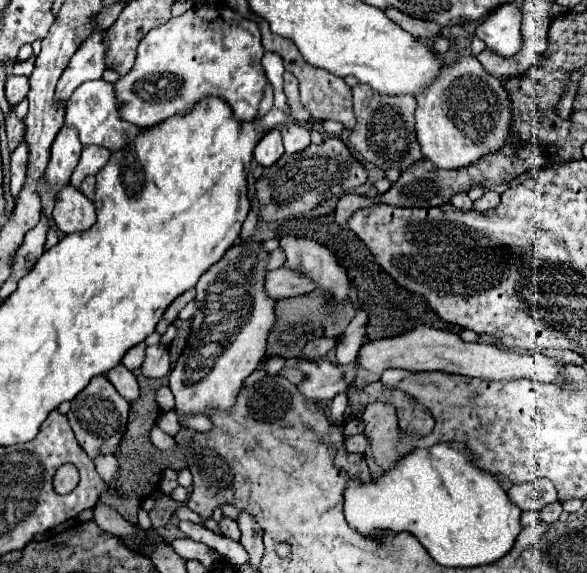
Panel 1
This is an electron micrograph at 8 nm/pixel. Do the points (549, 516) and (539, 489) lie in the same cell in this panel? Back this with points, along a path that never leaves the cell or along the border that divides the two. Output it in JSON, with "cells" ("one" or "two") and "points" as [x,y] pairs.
{"cells":"two","points":[[539,512],[540,510],[542,510],[542,508],[544,508],[544,506],[552,504],[552,502],[559,501]]}

